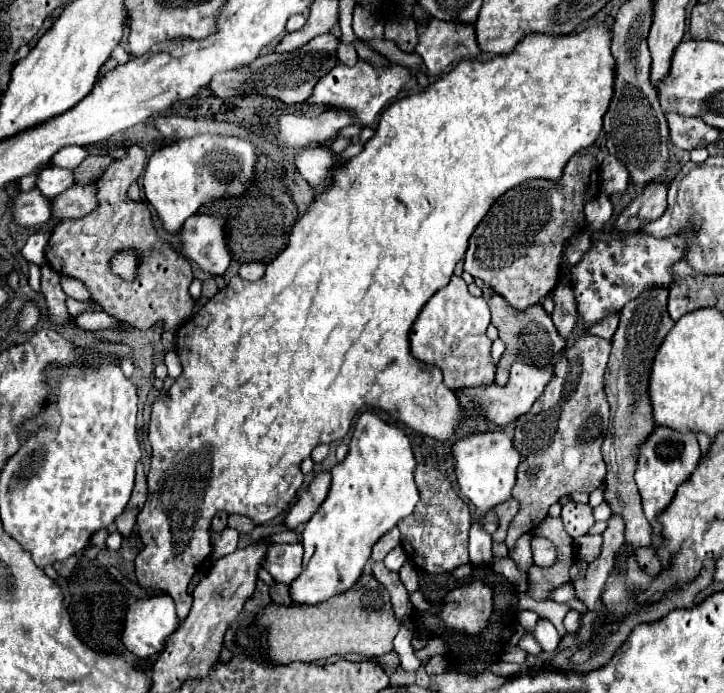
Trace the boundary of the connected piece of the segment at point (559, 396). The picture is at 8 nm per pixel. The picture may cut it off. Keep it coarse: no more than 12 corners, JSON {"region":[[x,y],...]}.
{"region":[[610,342],[556,360],[516,420],[508,552],[548,508],[592,492],[606,466]]}

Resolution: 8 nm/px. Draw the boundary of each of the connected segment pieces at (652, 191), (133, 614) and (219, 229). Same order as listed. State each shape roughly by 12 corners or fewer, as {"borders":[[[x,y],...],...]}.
{"borders":[[[650,182],[616,218],[614,228],[636,232],[668,208],[668,182]],[[170,596],[140,598],[124,616],[122,644],[146,658],[178,628]],[[186,220],[184,254],[204,272],[222,276],[230,264],[224,220]]]}

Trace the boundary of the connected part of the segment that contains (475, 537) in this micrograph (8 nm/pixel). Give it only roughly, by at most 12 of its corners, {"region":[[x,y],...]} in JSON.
{"region":[[470,528],[470,562],[490,564],[492,538],[484,528]]}

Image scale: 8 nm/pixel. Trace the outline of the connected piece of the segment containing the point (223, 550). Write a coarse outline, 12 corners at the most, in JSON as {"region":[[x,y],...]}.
{"region":[[226,526],[212,532],[212,558],[236,550],[238,532]]}

